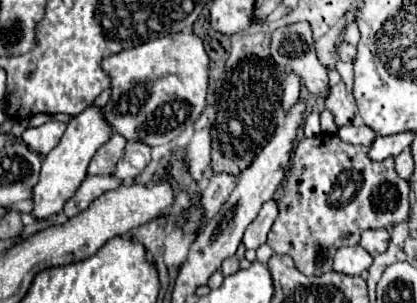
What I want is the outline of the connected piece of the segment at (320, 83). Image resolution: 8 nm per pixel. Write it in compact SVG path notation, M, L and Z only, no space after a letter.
M307 22L277 28L271 40L271 58L281 68L289 66L297 72L301 76L301 84L305 84L311 94L323 100L329 96L327 68L315 56L311 28Z

